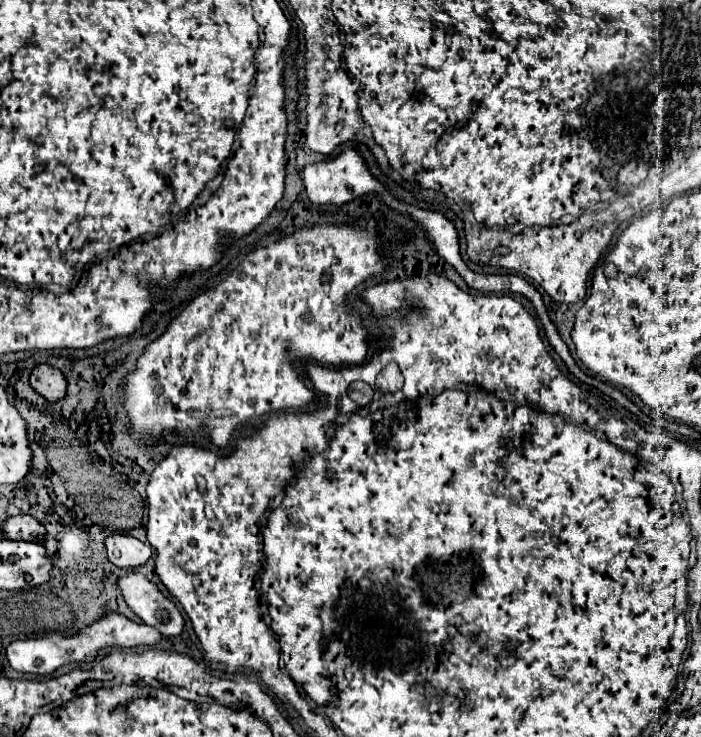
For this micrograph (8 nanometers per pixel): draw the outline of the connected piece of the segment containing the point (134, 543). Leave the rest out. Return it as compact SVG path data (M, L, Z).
M110 535L106 537L106 555L116 567L136 567L148 561L152 549L132 535Z

